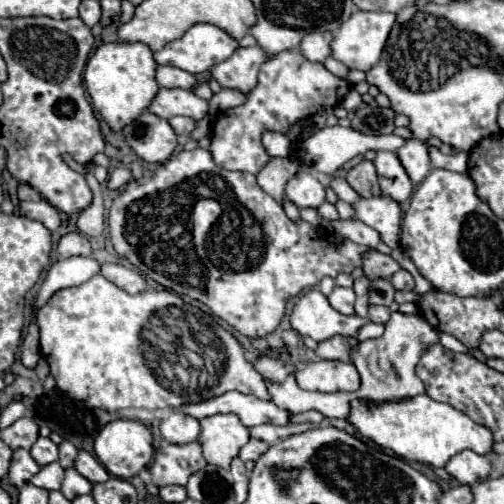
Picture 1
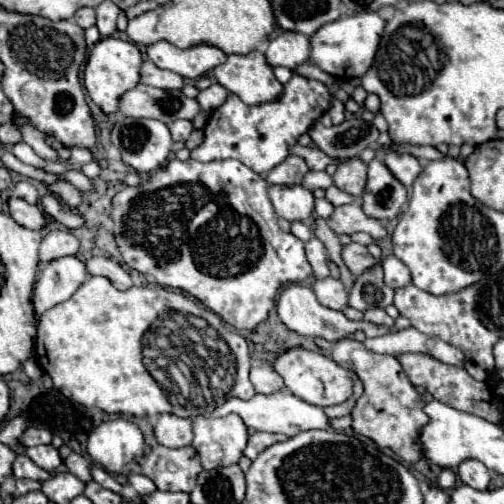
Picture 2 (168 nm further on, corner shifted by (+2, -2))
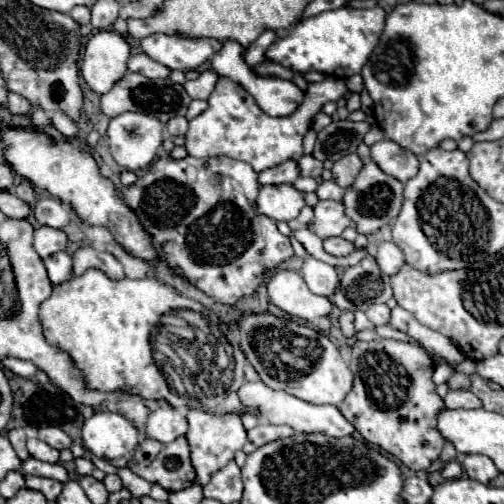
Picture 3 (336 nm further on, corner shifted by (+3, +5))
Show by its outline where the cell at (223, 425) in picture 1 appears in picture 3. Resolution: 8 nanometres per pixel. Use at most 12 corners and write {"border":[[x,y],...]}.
{"border":[[189,410],[197,484],[225,468],[247,432],[237,414]]}

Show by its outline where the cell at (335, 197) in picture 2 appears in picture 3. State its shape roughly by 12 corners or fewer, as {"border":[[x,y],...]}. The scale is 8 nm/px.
{"border":[[333,180],[317,188],[321,200],[341,200],[343,188]]}

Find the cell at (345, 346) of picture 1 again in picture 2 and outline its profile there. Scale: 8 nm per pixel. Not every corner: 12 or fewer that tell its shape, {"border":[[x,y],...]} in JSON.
{"border":[[340,339],[330,357],[364,381],[352,429],[422,457],[422,395],[392,355]]}

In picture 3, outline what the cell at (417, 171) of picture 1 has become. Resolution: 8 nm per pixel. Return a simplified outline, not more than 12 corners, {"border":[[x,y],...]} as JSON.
{"border":[[393,140],[371,146],[373,162],[405,184],[417,156]]}

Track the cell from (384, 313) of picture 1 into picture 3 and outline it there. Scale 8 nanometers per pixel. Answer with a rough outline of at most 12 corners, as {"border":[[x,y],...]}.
{"border":[[371,304],[367,310],[375,326],[389,324],[387,304]]}

